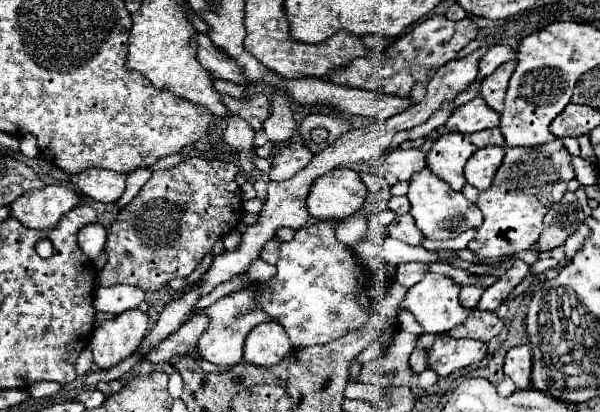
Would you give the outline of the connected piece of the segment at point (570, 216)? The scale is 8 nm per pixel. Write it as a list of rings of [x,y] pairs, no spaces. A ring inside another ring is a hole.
[[[568,191],[560,203],[548,209],[540,239],[532,245],[532,249],[542,253],[542,251],[550,251],[554,247],[564,245],[568,235],[572,235],[582,221],[584,221],[584,211],[578,205],[576,195]]]

